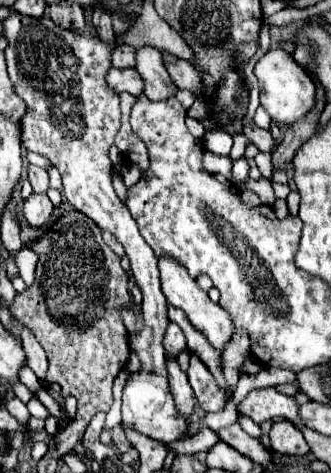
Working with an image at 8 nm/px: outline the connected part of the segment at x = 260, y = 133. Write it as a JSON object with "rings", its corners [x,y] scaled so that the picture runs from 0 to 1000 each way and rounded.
{"rings":[[[758,262],[758,266],[740,266],[734,279],[740,279],[740,288],[746,288],[789,321],[819,321],[819,317],[825,317],[831,296],[819,292],[819,283],[813,283],[807,275],[789,275],[789,271],[776,271],[770,262]]]}

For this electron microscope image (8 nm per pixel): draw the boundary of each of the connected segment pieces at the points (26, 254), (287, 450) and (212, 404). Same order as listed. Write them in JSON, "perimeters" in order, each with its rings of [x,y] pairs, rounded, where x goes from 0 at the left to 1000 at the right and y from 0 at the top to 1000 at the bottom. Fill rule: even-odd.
{"perimeters":[[[[66,524],[60,531],[48,533],[39,539],[30,539],[30,545],[45,556],[54,567],[57,581],[88,607],[103,596],[106,588],[106,569],[118,541],[91,524]]],[[[867,888],[831,892],[819,913],[813,913],[813,926],[819,926],[825,951],[843,960],[885,960],[885,964],[934,960],[934,943],[927,943],[909,909],[897,909]]],[[[577,753],[577,774],[565,782],[565,795],[589,829],[589,841],[619,871],[656,871],[680,858],[662,816],[650,816],[644,795],[625,786],[625,774],[595,753]]]]}

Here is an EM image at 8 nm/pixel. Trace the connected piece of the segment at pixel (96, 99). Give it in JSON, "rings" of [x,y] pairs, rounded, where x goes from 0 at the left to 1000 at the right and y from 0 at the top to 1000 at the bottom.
{"rings":[[[33,21],[33,30],[9,42],[9,76],[27,89],[15,101],[27,169],[82,220],[63,258],[69,309],[136,330],[160,351],[172,351],[190,376],[196,419],[239,448],[287,465],[299,482],[347,495],[390,545],[402,592],[432,622],[426,660],[438,693],[396,710],[396,740],[420,753],[426,782],[396,791],[372,816],[366,896],[372,905],[414,909],[462,930],[492,930],[498,939],[541,930],[565,909],[565,888],[529,871],[529,850],[517,846],[505,812],[492,710],[511,672],[505,630],[480,600],[474,541],[432,507],[396,448],[353,419],[335,381],[341,347],[329,338],[329,313],[360,279],[366,237],[360,207],[335,195],[335,186],[323,186],[317,156],[335,144],[335,110],[347,97],[293,76],[202,68],[148,38],[94,38],[45,21]]]}

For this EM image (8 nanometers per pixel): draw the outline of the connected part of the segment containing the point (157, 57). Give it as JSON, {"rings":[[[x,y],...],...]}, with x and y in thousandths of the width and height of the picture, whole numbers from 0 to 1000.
{"rings":[[[432,97],[408,106],[408,148],[420,152],[420,161],[438,173],[438,190],[432,199],[450,211],[492,211],[505,203],[529,199],[529,178],[517,173],[492,127],[486,127],[486,110],[474,101],[456,97]]]}

